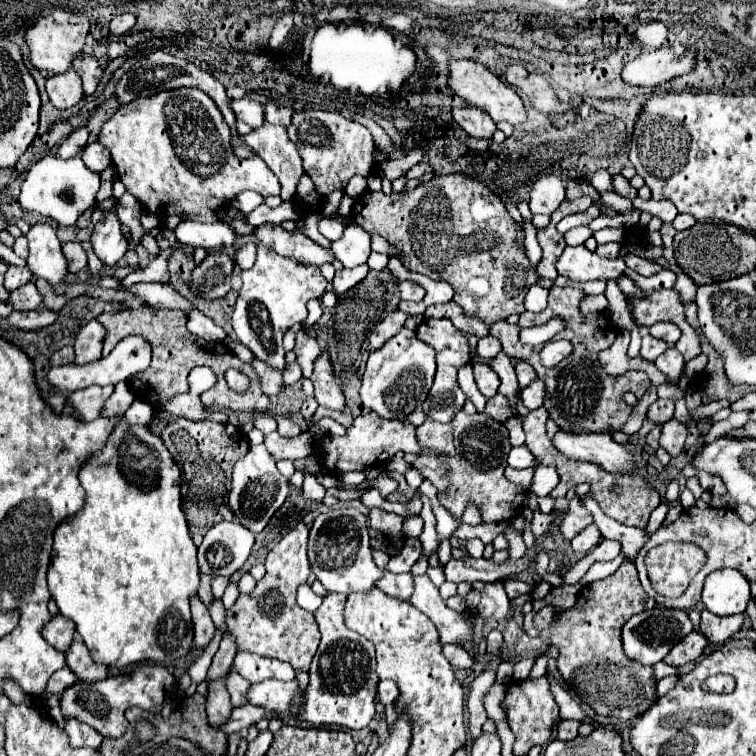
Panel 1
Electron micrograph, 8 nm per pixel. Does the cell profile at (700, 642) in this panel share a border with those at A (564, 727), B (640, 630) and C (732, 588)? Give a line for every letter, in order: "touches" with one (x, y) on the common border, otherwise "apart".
A: apart
B: touches (676, 643)
C: apart

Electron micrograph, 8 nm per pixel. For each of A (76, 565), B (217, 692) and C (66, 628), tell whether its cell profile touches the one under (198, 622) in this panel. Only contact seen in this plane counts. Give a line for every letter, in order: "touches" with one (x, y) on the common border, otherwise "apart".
A: touches (191, 618)
B: apart
C: apart

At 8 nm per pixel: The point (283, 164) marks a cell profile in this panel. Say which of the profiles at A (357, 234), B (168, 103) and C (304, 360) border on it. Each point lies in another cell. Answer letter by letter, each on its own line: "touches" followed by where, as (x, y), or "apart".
A: apart
B: touches (271, 171)
C: apart

